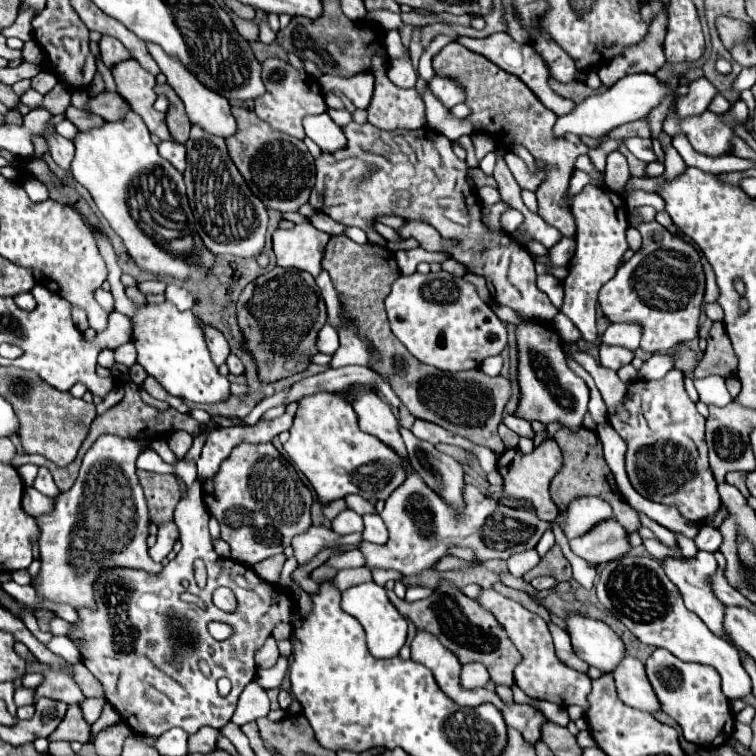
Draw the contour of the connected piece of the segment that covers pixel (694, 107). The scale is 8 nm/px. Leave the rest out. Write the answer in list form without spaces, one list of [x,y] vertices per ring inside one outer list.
[[[696,79],[690,83],[688,95],[680,95],[674,99],[674,115],[678,119],[688,115],[700,115],[708,109],[710,101],[718,95],[718,89],[706,79]]]

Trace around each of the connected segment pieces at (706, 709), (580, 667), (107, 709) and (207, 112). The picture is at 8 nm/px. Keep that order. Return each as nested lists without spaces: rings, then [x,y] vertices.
[[[656,649],[646,661],[646,675],[662,703],[662,711],[682,727],[688,741],[704,745],[706,749],[716,749],[732,739],[734,713],[730,711],[730,699],[722,693],[714,669],[708,665],[686,663],[666,649]]]
[[[550,623],[548,627],[550,627],[550,633],[552,633],[552,637],[554,637],[554,647],[556,647],[556,655],[558,655],[558,659],[560,659],[562,663],[566,663],[568,667],[572,667],[572,669],[576,669],[576,671],[586,673],[588,665],[586,665],[582,659],[578,659],[578,657],[574,655],[568,633],[566,633],[566,631],[562,631],[560,627],[556,627],[554,623]]]
[[[106,702],[104,709],[102,711],[99,719],[91,724],[91,742],[94,742],[96,735],[105,727],[114,724],[115,722],[120,720],[120,715],[118,712],[112,707],[112,705]]]
[[[148,43],[148,49],[150,49],[154,61],[158,63],[158,67],[162,69],[162,73],[168,77],[168,85],[176,91],[176,95],[178,95],[178,97],[182,99],[182,103],[186,105],[186,113],[188,113],[190,123],[192,123],[192,125],[198,125],[200,129],[206,129],[208,133],[214,133],[214,135],[218,135],[218,137],[224,137],[224,139],[232,137],[232,135],[236,133],[236,121],[234,121],[234,117],[232,117],[230,103],[228,103],[222,95],[218,95],[218,93],[206,89],[180,61],[176,61],[176,59],[170,57],[170,55],[166,55],[158,45]]]

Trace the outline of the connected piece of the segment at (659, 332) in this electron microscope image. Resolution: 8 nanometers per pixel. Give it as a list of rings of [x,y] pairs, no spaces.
[[[642,223],[638,231],[642,235],[642,247],[600,289],[598,303],[610,323],[638,323],[642,327],[640,349],[666,353],[676,343],[698,337],[706,275],[696,247],[674,237],[660,223]]]

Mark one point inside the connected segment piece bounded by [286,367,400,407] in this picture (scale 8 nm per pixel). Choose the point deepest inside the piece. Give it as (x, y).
(335, 380)

